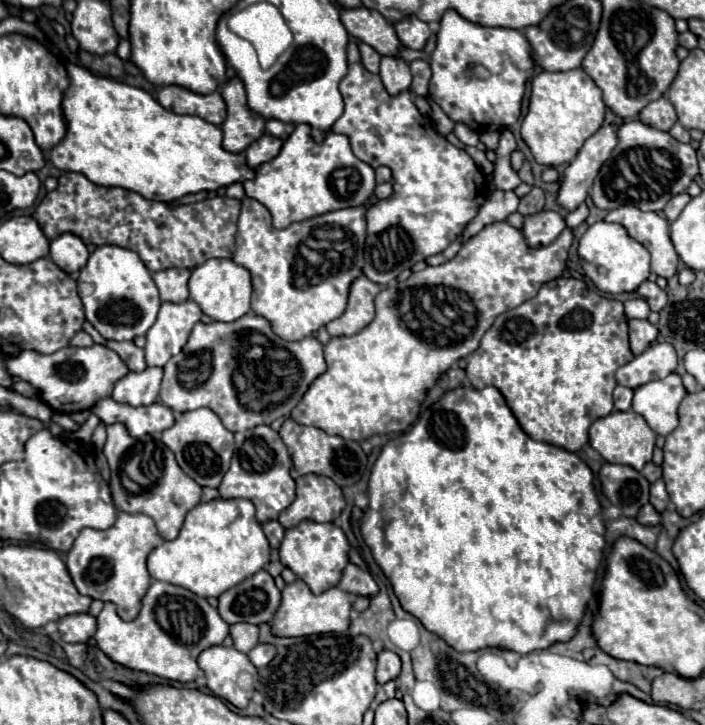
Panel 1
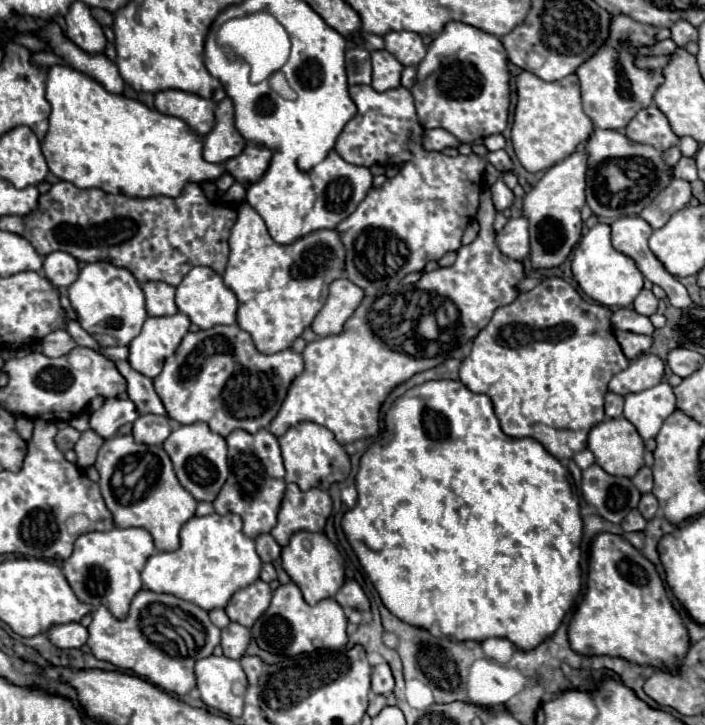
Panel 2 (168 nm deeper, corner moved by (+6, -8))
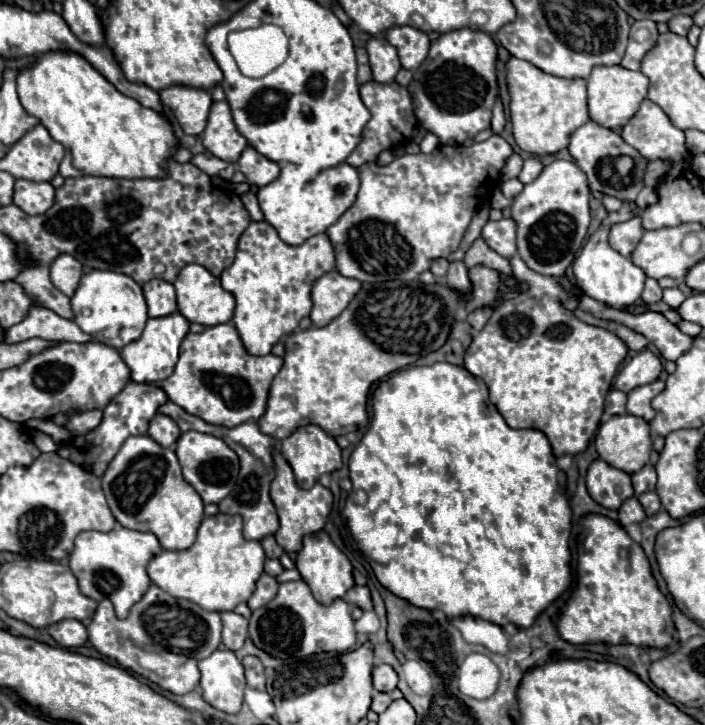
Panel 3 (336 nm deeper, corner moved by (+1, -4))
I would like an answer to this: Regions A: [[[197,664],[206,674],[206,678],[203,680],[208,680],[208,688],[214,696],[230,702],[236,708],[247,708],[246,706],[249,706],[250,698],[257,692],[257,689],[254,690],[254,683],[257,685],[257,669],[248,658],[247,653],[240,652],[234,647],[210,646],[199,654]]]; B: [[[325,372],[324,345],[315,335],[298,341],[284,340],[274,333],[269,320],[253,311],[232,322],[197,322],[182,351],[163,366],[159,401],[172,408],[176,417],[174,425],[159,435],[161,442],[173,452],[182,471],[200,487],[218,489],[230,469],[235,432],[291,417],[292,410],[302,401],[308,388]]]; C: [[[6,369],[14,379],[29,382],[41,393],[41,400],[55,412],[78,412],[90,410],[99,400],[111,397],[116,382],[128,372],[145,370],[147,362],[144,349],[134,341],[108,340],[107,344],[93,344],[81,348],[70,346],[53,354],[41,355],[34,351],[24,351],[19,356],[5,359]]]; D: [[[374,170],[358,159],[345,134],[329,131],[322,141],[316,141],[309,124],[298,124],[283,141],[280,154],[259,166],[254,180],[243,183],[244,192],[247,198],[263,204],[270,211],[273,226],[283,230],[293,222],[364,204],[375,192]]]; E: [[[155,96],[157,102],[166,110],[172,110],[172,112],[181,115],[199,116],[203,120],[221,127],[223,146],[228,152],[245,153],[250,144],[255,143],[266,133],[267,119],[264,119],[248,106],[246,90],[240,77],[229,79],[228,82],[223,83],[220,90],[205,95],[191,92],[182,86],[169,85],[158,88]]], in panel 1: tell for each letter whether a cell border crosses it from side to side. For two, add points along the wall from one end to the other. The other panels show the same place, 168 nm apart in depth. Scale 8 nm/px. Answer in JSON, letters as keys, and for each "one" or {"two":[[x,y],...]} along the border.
{"A":"one","B":{"two":[[176,414],[198,407],[207,407],[217,415],[225,427],[234,433]]},"C":{"two":[[104,345],[109,347],[131,370]]},"D":"one","E":{"two":[[219,90],[218,92],[227,109],[221,126]]}}

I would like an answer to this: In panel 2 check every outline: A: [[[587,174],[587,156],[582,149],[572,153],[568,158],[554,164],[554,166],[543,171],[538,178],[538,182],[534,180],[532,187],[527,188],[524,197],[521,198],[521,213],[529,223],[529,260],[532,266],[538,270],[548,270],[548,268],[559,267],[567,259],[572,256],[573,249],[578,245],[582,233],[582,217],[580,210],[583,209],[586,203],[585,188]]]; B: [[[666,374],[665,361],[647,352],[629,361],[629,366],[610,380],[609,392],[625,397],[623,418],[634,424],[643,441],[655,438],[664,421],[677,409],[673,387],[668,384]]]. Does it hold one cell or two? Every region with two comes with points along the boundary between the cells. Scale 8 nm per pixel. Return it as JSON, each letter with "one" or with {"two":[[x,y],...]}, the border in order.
{"A":"one","B":{"two":[[665,380],[663,379],[651,387],[640,391],[627,393],[624,396]]}}

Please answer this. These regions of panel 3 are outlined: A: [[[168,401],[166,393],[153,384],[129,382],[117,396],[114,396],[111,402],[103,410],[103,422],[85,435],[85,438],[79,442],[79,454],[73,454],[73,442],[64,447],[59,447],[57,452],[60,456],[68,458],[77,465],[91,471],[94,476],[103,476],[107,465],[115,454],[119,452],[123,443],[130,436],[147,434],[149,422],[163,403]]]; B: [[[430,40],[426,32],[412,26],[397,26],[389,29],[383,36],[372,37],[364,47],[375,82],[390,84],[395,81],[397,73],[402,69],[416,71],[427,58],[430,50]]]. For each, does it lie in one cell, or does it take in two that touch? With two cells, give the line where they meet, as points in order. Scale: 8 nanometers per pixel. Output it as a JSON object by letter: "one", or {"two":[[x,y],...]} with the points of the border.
{"A":"one","B":{"two":[[384,35],[385,39],[396,50],[402,68]]}}

